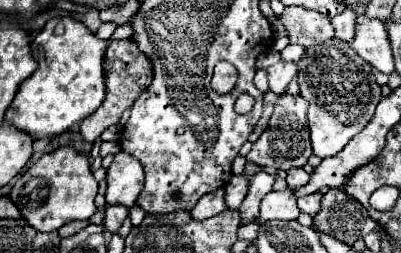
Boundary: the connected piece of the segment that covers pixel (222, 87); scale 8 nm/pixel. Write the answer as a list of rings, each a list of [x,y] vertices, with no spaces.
[[[219,62],[215,66],[215,74],[213,74],[213,82],[211,82],[213,90],[219,94],[225,94],[225,92],[233,90],[235,82],[237,82],[237,70],[227,62]]]

